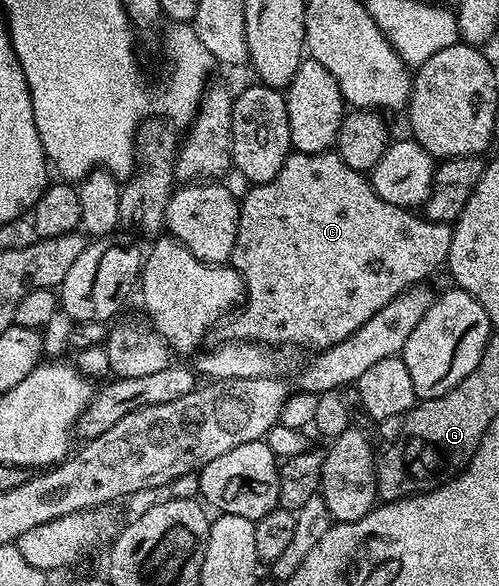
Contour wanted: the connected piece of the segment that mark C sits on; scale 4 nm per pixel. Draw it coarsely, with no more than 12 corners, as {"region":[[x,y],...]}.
{"region":[[336,150],[250,186],[233,331],[334,347],[446,266],[452,226]]}

